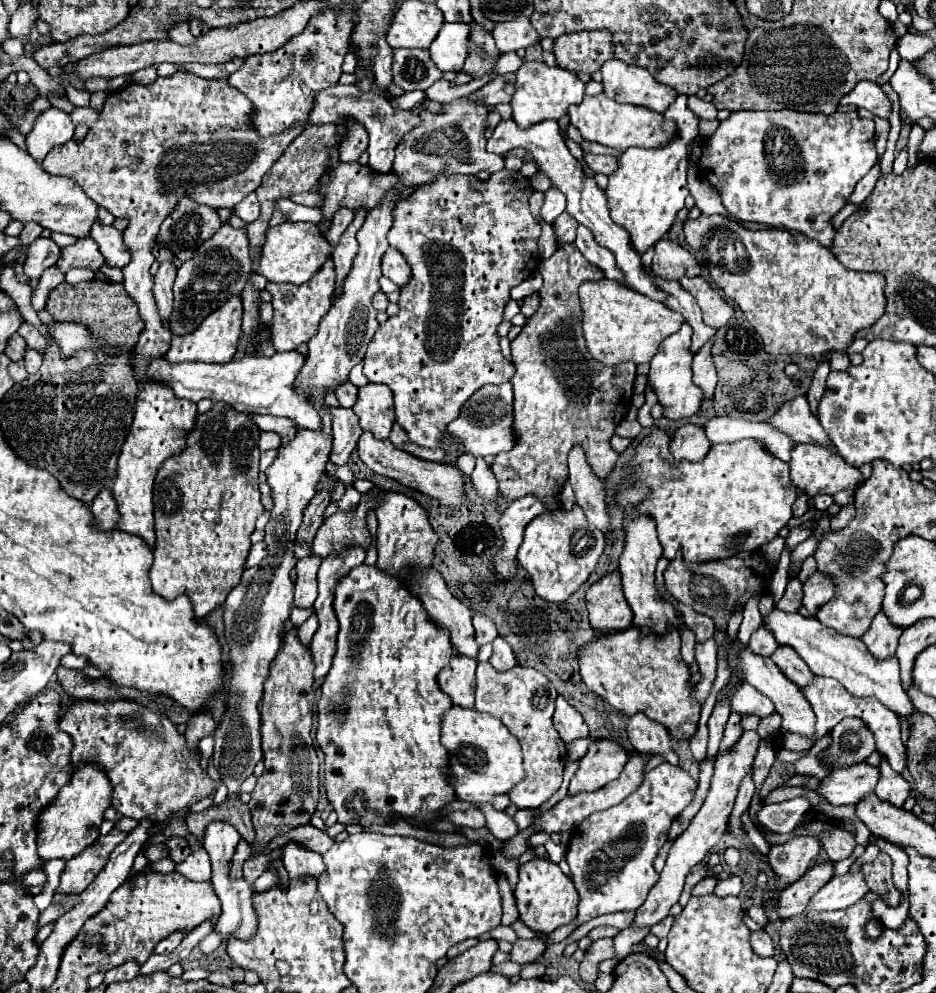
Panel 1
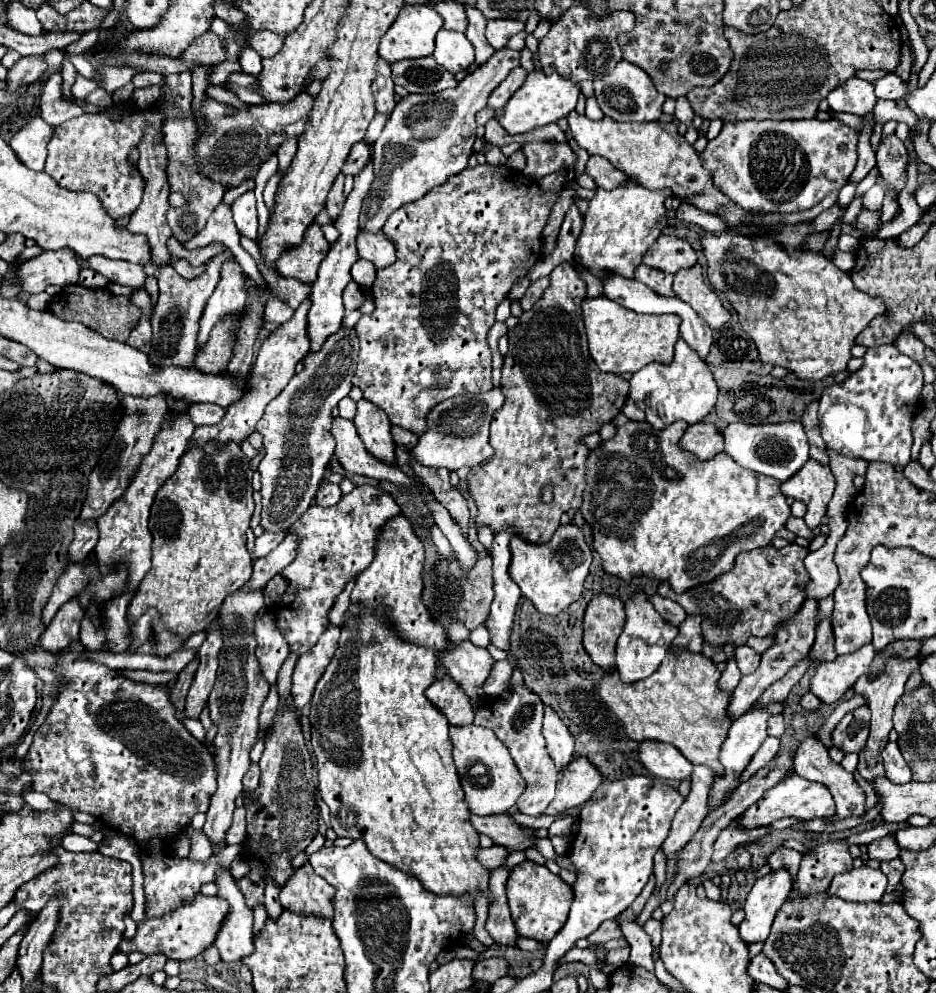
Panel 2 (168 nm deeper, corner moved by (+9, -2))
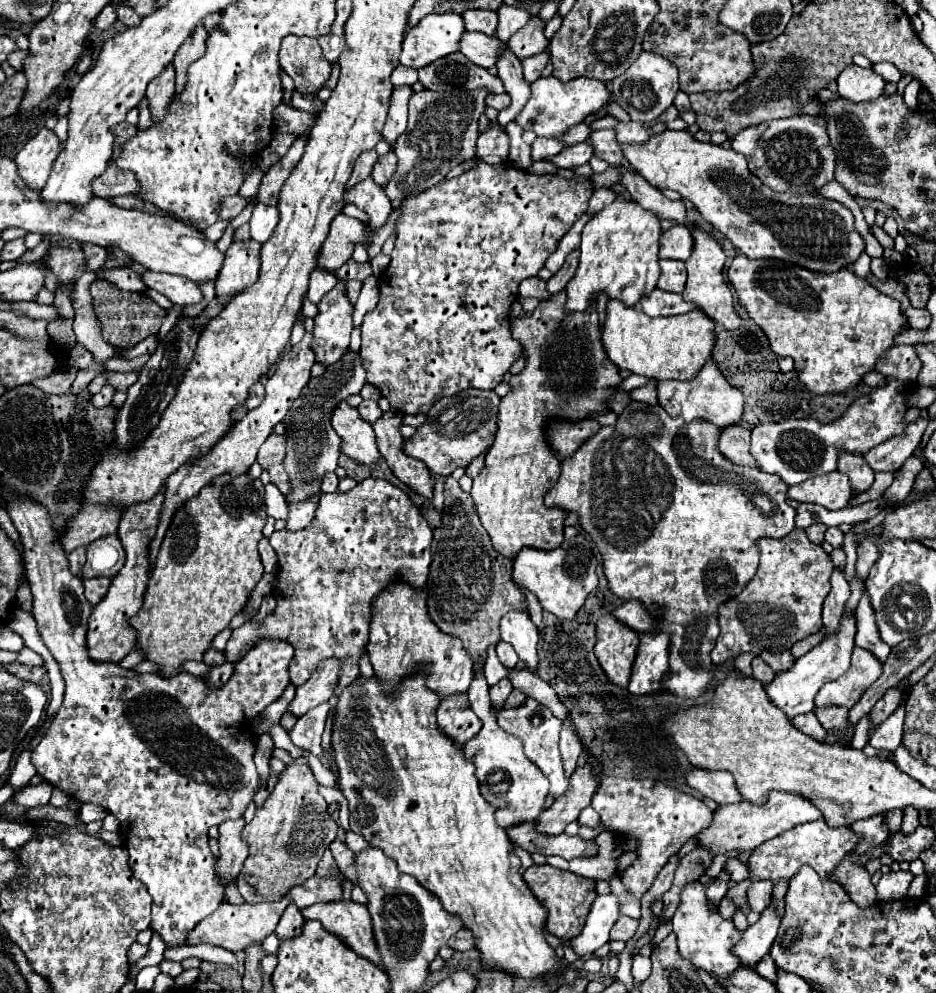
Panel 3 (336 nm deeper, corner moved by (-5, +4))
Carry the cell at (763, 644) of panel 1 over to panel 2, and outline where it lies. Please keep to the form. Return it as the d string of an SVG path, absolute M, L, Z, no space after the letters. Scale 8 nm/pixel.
M739 645L739 649L735 651L735 657L737 657L737 665L743 675L753 673L757 665L761 663L761 655L755 649L751 649L749 645Z

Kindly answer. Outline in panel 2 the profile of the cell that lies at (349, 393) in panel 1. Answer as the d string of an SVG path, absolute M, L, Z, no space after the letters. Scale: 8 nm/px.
M351 397L341 399L337 407L339 407L339 415L341 415L343 419L353 419L353 413L355 413L355 401L353 401Z

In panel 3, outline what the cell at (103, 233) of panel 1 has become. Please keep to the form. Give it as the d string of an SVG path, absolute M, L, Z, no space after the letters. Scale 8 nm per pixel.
M147 271L143 275L143 281L147 283L147 287L159 291L169 301L173 301L175 305L181 305L181 307L197 305L203 299L203 291L199 287L195 287L195 283L191 283L189 279L183 279L181 275Z

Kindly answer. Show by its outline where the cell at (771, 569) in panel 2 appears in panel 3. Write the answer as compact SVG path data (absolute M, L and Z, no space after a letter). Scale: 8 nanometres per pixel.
M793 529L783 539L759 541L759 571L743 593L719 607L721 635L711 659L715 665L733 661L741 653L761 655L761 651L789 651L793 643L817 633L821 623L821 605L829 591L829 575L833 571L831 557L811 543L803 529Z

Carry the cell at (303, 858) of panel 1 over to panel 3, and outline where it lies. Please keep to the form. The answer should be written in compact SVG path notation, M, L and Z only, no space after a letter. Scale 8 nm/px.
M355 901L315 903L315 907L307 907L307 911L301 913L307 921L319 921L327 933L339 937L357 955L369 959L381 969L385 967L373 937L371 915L365 905L359 905Z

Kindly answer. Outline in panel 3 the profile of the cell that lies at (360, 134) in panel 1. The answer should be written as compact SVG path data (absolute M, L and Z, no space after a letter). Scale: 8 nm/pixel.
M391 151L387 153L385 157L381 157L377 163L375 163L375 169L371 173L371 177L375 179L375 183L379 183L381 187L387 185L395 173L395 167L397 167L397 155Z

